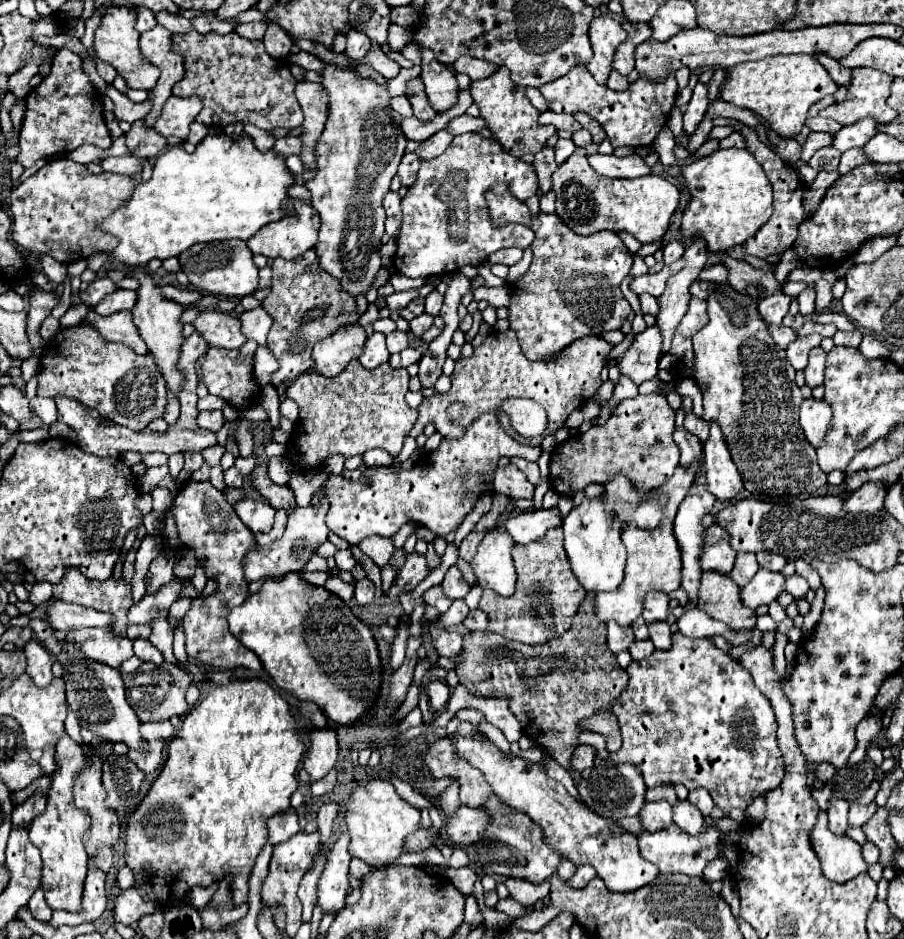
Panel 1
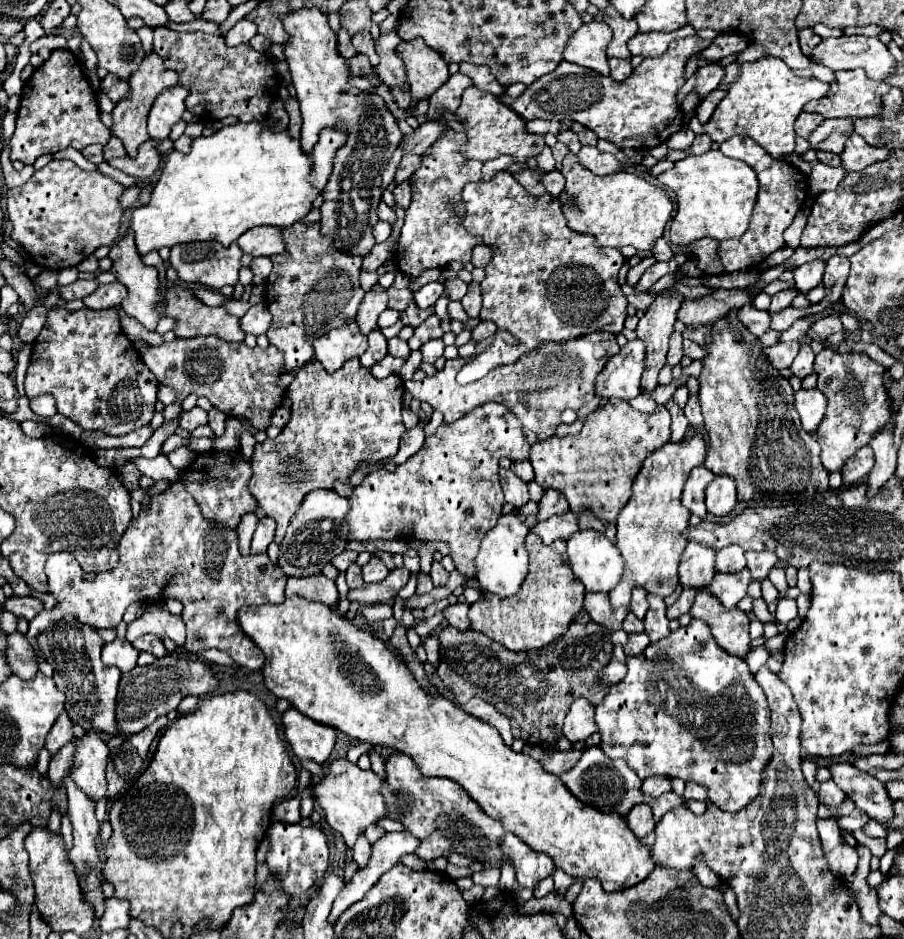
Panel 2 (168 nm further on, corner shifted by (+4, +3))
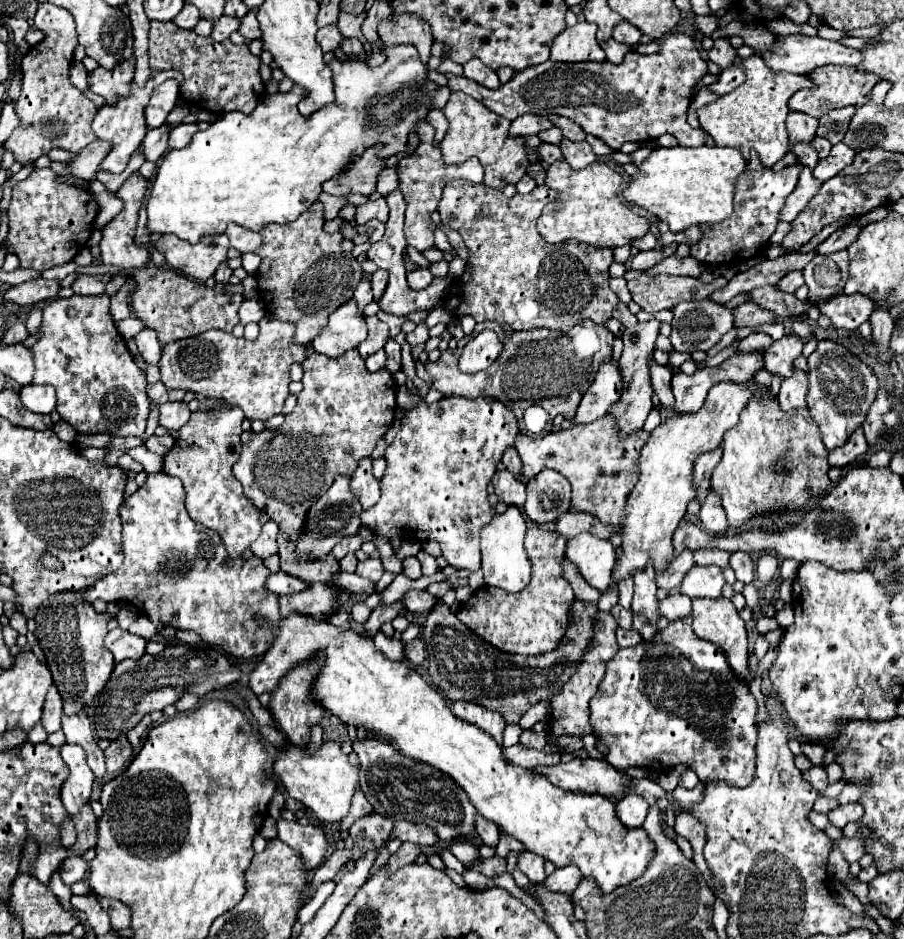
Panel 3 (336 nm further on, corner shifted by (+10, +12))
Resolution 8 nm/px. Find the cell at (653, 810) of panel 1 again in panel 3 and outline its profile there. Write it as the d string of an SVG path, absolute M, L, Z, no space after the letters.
M630 793L628 797L622 797L616 803L616 815L626 827L642 827L646 819L646 811L648 811L648 803L634 793Z

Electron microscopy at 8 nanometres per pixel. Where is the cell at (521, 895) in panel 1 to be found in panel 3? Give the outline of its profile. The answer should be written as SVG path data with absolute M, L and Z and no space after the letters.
M476 813L476 831L478 835L482 837L482 841L486 845L498 845L498 835L500 835L500 829L486 817L482 817L480 813Z

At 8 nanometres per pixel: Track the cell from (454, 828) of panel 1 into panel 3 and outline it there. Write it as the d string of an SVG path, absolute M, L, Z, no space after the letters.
M402 843L400 849L388 859L388 869L386 871L394 871L394 869L400 869L408 863L412 863L418 855L422 853L422 849L418 845L412 845L412 843Z

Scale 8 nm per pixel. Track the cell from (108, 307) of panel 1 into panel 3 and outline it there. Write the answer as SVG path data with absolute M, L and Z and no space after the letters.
M80 275L70 287L74 293L80 293L80 295L100 295L104 293L108 281L110 281L110 275Z

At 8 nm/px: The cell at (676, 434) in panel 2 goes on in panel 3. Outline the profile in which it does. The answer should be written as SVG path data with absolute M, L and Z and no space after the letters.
M650 355L648 367L650 367L650 381L652 381L654 393L660 397L662 407L670 409L670 401L672 401L672 395L670 395L670 377L672 377L672 371L668 367L658 365L652 355Z

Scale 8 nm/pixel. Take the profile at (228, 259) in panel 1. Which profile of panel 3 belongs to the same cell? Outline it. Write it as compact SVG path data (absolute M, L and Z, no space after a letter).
M162 235L154 247L164 253L168 265L178 273L206 281L216 273L218 265L226 261L230 243L226 235L208 235L196 245L190 245L174 235Z

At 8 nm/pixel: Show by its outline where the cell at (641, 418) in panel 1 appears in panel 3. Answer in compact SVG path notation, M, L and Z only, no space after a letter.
M606 415L588 425L572 425L566 431L554 431L538 439L518 433L514 447L522 459L522 475L526 479L536 477L544 469L554 469L570 481L572 509L576 513L590 513L606 525L618 525L624 519L626 499L638 481L638 457L648 433L638 431L626 439L616 435L614 417Z

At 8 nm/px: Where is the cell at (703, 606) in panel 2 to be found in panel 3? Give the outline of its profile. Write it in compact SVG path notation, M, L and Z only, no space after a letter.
M698 599L692 601L692 615L694 615L694 633L710 643L716 643L724 653L730 669L734 675L748 685L748 641L746 641L746 627L740 619L736 607L730 599Z

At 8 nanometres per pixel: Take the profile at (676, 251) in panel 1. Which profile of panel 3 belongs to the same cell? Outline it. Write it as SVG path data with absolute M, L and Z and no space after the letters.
M646 233L644 237L634 239L630 245L636 247L638 251L648 251L648 249L654 249L654 247L656 247L656 237L654 237L652 233Z

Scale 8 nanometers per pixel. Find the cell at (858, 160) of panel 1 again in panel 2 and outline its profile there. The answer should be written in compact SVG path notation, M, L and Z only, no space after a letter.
M814 150L804 152L802 158L808 160L808 162L814 166L814 170L812 170L812 174L810 174L810 190L812 190L814 196L820 194L820 192L824 192L824 190L832 190L832 188L836 188L836 186L840 184L840 180L846 176L844 166L832 168L832 166L826 166L826 164L818 162Z

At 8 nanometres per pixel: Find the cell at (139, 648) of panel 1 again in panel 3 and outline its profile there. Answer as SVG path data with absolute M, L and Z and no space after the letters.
M140 615L140 617L128 627L128 631L134 633L134 635L140 635L140 637L144 637L144 639L152 639L152 637L156 635L156 625L154 625L148 617Z

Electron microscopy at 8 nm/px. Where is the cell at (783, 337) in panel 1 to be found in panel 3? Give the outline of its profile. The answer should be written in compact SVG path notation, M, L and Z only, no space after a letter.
M704 299L704 301L690 301L690 303L678 303L676 309L672 309L674 319L672 319L672 347L678 353L694 353L694 351L708 351L712 349L724 333L728 333L732 329L734 323L734 315L732 309L714 303L712 299Z

